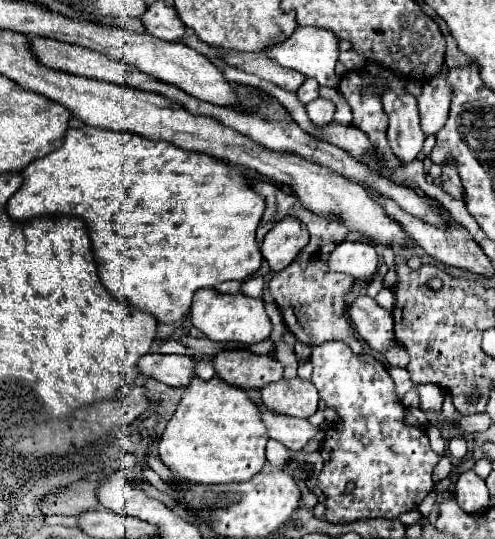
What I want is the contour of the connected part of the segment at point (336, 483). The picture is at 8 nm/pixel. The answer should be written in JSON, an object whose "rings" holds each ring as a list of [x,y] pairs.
{"rings":[[[329,341],[313,347],[311,353],[313,375],[319,397],[337,411],[339,419],[325,433],[325,443],[321,455],[327,455],[323,471],[319,475],[319,489],[327,495],[325,519],[329,523],[353,523],[359,519],[397,519],[401,513],[417,509],[421,501],[433,489],[433,467],[439,455],[431,449],[429,437],[421,427],[405,423],[405,407],[397,397],[395,383],[389,377],[385,365],[371,355],[355,355],[347,345],[339,341]]]}

